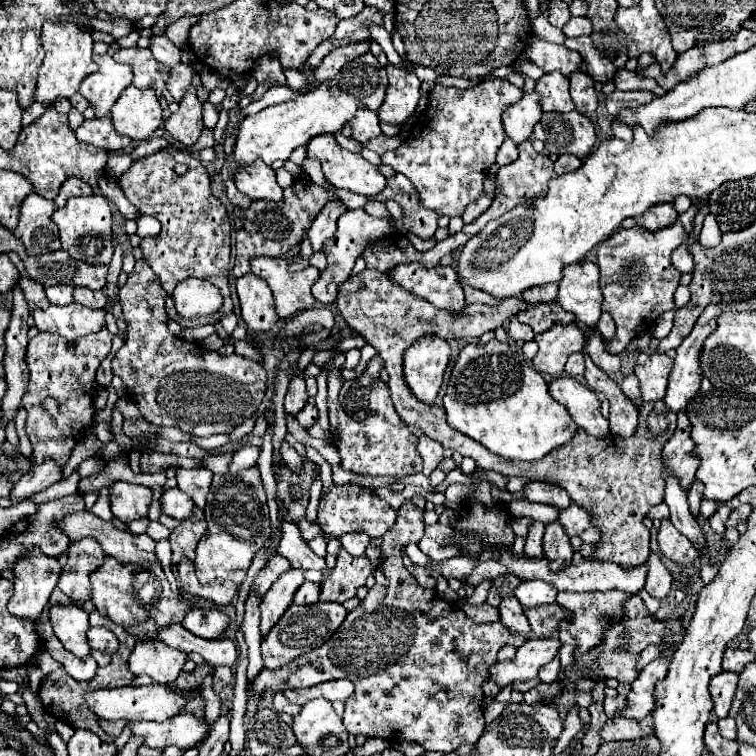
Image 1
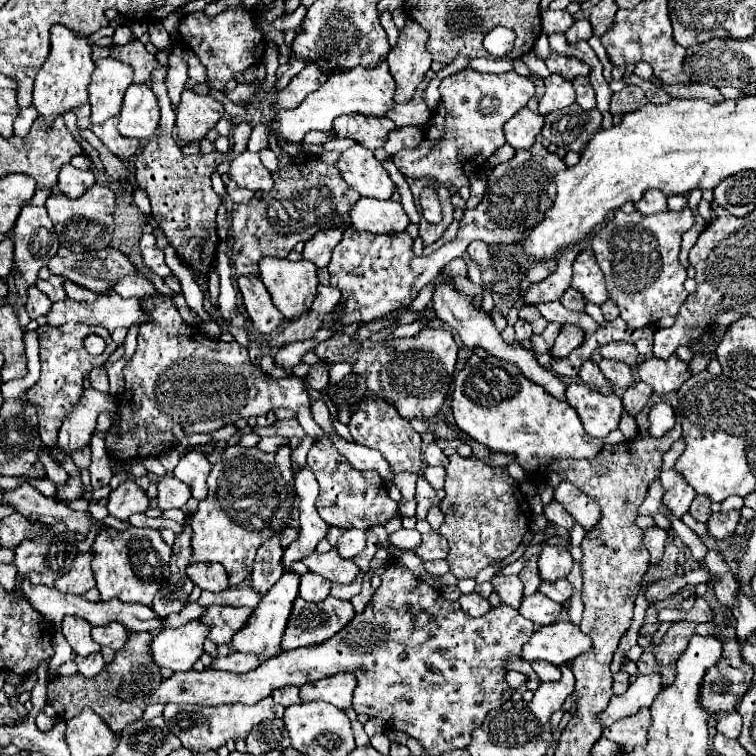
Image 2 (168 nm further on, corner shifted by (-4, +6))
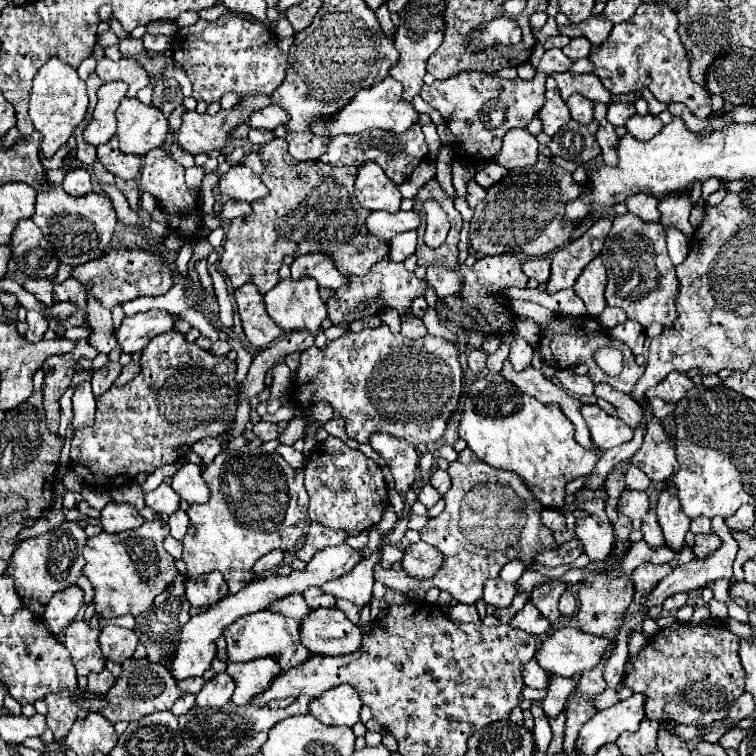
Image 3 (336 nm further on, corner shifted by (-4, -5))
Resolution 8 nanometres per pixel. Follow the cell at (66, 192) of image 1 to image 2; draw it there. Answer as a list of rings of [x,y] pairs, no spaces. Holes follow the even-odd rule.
[[[64,165],[60,169],[60,175],[58,175],[58,189],[60,193],[64,193],[66,197],[82,197],[82,193],[86,189],[90,189],[94,185],[94,175],[92,171],[82,171],[82,169],[76,169],[74,165]]]

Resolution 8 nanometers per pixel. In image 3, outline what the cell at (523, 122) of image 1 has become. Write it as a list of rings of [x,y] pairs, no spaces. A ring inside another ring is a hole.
[[[514,128],[506,132],[500,154],[494,158],[496,164],[512,170],[512,168],[526,168],[536,164],[538,160],[538,142],[536,138],[522,128]]]

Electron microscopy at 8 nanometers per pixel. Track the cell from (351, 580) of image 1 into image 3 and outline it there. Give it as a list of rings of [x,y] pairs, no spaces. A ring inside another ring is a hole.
[[[336,600],[336,608],[342,610],[350,622],[354,622],[354,624],[360,622],[360,608],[356,604],[352,604],[348,600]]]

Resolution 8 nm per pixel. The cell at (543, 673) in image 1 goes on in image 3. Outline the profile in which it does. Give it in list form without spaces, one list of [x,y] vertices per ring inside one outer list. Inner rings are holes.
[[[532,658],[528,664],[524,664],[522,676],[524,676],[524,684],[530,686],[530,688],[548,688],[548,676],[536,664],[536,658]]]

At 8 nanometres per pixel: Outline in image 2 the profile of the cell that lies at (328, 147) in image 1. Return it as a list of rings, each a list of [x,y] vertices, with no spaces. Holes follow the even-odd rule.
[[[360,145],[344,151],[336,161],[336,167],[340,169],[342,179],[362,197],[390,199],[394,193],[394,183],[382,163],[374,157],[372,151]]]

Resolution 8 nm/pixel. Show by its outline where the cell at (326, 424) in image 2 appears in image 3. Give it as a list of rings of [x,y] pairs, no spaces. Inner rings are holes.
[[[328,436],[326,442],[312,448],[304,466],[304,484],[310,496],[310,520],[320,522],[326,528],[346,528],[350,536],[374,528],[380,522],[382,512],[390,506],[380,466],[334,436]]]

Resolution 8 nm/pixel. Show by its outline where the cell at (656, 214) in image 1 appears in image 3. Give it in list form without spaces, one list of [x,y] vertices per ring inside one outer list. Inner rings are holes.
[[[644,192],[636,194],[636,196],[630,196],[626,200],[626,206],[628,206],[628,212],[640,216],[646,222],[658,222],[658,218],[660,218],[658,200],[652,200],[652,196],[648,196]]]

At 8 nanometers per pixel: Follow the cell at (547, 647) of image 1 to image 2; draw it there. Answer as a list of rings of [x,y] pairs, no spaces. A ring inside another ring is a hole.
[[[558,621],[546,627],[540,627],[522,649],[522,659],[532,663],[538,659],[550,661],[554,665],[568,663],[580,653],[590,649],[592,641],[570,621]]]

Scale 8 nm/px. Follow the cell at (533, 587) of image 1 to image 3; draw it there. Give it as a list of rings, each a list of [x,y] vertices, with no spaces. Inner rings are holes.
[[[568,588],[562,596],[560,596],[560,612],[562,616],[572,616],[576,610],[576,596],[574,592]]]

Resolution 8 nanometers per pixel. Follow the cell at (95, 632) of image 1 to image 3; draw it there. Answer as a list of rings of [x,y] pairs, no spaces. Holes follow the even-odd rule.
[[[120,626],[102,628],[100,650],[106,656],[106,660],[122,664],[124,660],[132,658],[136,646],[138,646],[138,636],[134,634],[134,630],[120,628]]]

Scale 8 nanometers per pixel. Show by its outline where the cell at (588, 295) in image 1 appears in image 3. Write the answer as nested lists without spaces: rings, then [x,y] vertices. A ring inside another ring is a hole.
[[[598,256],[582,270],[580,278],[574,284],[574,290],[584,300],[590,316],[598,318],[600,312],[606,308],[604,288],[606,288],[606,268]]]

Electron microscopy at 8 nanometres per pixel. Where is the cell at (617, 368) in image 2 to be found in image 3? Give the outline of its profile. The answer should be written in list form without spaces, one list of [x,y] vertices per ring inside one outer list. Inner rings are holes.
[[[596,384],[596,386],[594,386],[594,396],[608,400],[608,402],[620,412],[622,420],[624,420],[630,428],[636,430],[636,428],[642,428],[642,426],[644,426],[642,408],[640,408],[640,404],[638,404],[632,396],[614,390],[610,384]]]

